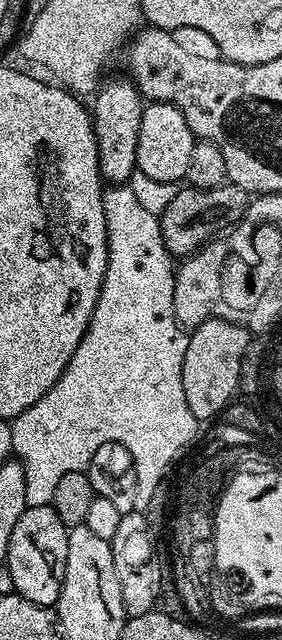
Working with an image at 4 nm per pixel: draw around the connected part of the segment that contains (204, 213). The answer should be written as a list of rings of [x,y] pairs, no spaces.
[[[231,183],[213,189],[180,188],[184,189],[178,190],[169,199],[164,213],[159,214],[164,246],[176,259],[183,259],[195,253],[201,245],[213,240],[221,231],[235,225],[244,214],[250,200],[250,195],[245,189]]]

